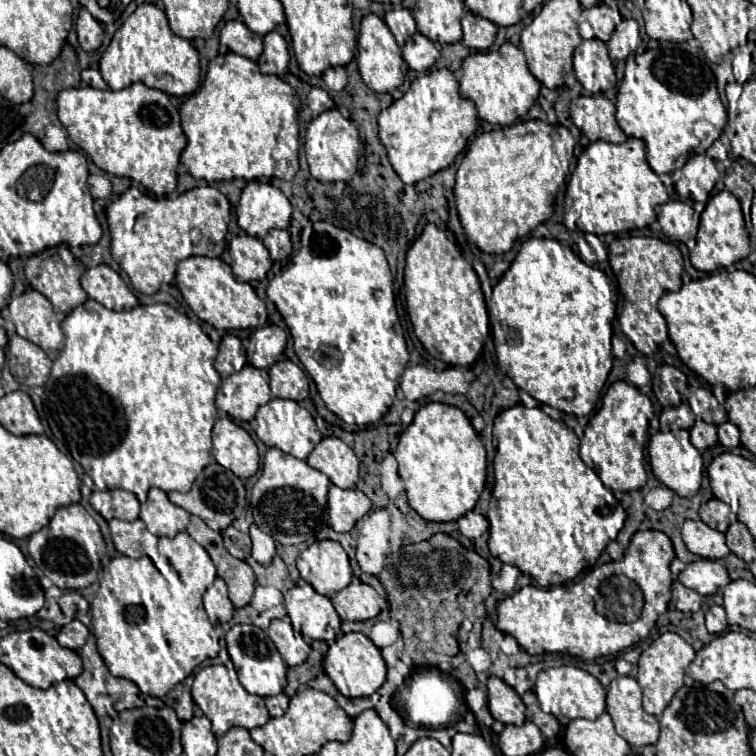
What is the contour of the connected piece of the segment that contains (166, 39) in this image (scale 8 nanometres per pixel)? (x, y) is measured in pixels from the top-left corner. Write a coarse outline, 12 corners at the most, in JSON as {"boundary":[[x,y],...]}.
{"boundary":[[144,3],[114,33],[100,73],[114,91],[140,81],[198,89],[192,43]]}

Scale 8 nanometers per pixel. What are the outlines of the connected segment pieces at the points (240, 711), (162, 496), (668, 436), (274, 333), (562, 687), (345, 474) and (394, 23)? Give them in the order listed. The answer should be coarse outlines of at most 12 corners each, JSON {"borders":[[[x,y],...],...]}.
{"borders":[[[235,669],[198,671],[192,697],[212,733],[262,727],[264,697],[250,695]],[[150,489],[141,519],[154,535],[174,537],[190,513]],[[686,429],[648,443],[652,473],[680,497],[698,493],[704,465]],[[278,325],[250,335],[247,363],[272,367],[282,355],[288,335]],[[578,667],[538,673],[544,713],[596,719],[606,709],[600,681]],[[324,437],[306,461],[336,487],[358,483],[360,461],[338,437]],[[407,8],[392,9],[384,21],[399,46],[417,32]]]}

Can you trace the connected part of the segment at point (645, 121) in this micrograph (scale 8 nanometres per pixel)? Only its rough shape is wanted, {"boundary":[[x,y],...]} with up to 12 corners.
{"boundary":[[678,47],[625,61],[616,121],[674,173],[722,133],[710,67]]}

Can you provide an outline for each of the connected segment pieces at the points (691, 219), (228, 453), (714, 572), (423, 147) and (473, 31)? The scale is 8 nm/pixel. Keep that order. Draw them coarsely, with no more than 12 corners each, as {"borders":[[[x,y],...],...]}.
{"borders":[[[671,200],[656,207],[670,241],[695,239],[703,203]],[[218,419],[212,455],[242,481],[258,471],[254,439]],[[718,561],[686,565],[678,581],[700,595],[712,595],[730,581]],[[448,69],[416,77],[380,113],[398,177],[418,183],[474,135],[474,103]],[[468,11],[462,17],[464,45],[486,51],[498,27]]]}

